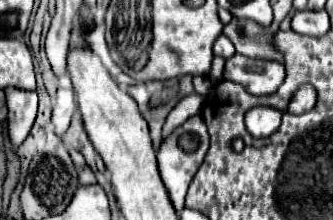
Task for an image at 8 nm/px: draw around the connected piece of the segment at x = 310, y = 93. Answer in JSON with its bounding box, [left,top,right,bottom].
[288,85,317,115]

